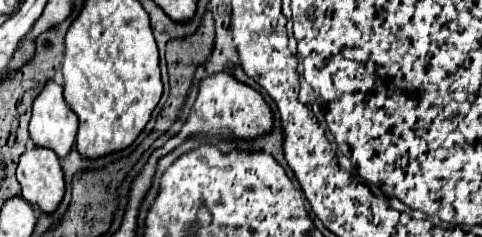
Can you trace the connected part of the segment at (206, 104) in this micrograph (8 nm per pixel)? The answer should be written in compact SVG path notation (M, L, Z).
M210 73L198 85L198 97L182 131L166 141L166 153L178 147L192 133L200 135L218 133L222 139L234 139L234 137L250 139L270 129L272 129L272 111L256 89L248 87L246 83L240 83L232 73Z

